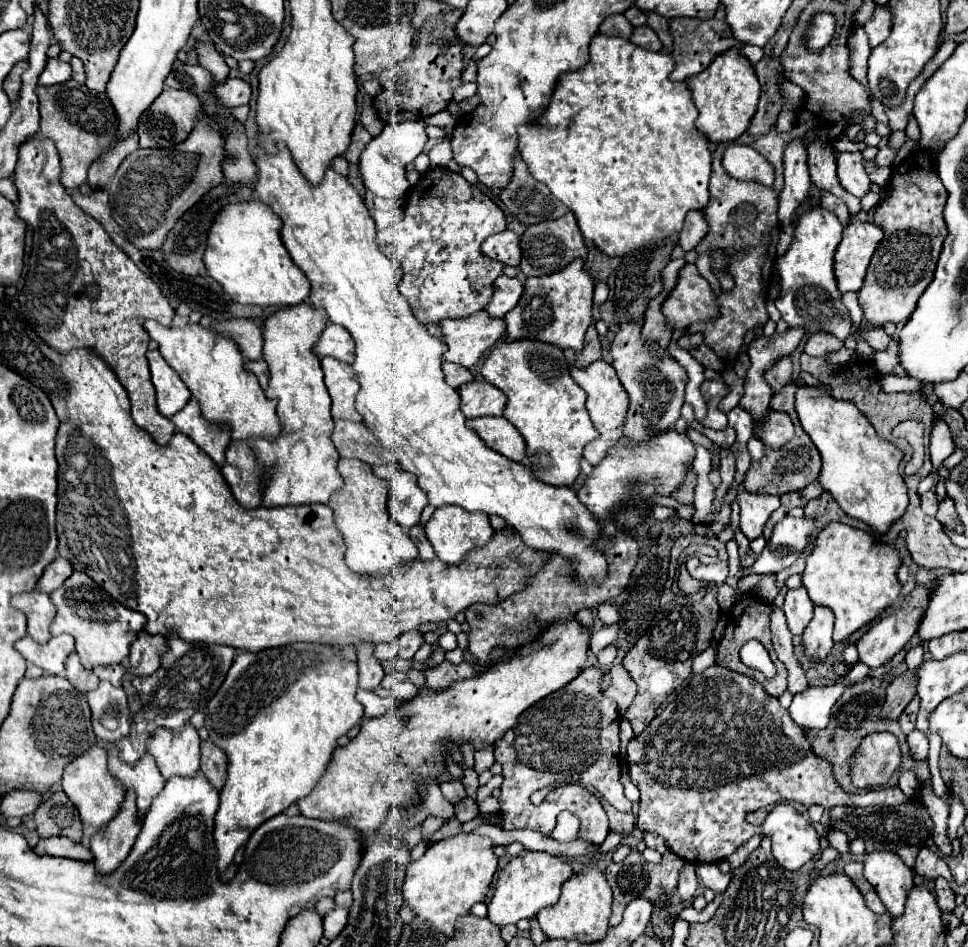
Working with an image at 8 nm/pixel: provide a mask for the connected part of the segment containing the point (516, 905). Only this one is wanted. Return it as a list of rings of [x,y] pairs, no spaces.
[[[524,851],[522,855],[514,857],[496,879],[494,897],[488,903],[488,919],[492,923],[508,925],[518,923],[520,919],[532,919],[542,907],[554,905],[560,899],[560,887],[574,875],[574,869],[558,855],[546,851]]]

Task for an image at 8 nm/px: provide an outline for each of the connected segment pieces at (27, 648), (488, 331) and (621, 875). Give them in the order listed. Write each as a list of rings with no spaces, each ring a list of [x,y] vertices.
[[[28,635],[16,643],[16,649],[24,655],[24,659],[50,675],[62,675],[66,657],[74,651],[74,639],[70,635],[52,637],[46,645],[36,643]]]
[[[478,311],[462,319],[440,321],[448,351],[444,361],[458,363],[462,367],[474,367],[486,349],[492,349],[504,335],[506,325],[502,319],[490,317],[486,311]]]
[[[634,849],[624,861],[620,863],[610,863],[604,871],[606,875],[606,881],[608,885],[612,887],[614,891],[614,903],[612,903],[612,917],[610,917],[610,925],[618,925],[620,919],[622,919],[622,911],[624,907],[636,899],[636,897],[646,897],[650,899],[652,903],[660,905],[660,903],[666,903],[678,883],[678,875],[680,875],[680,869],[684,869],[688,865],[688,861],[684,861],[680,855],[674,855],[674,851],[666,851],[664,857],[662,857],[662,863],[658,865],[652,865],[652,863],[646,863],[642,853],[638,849]]]

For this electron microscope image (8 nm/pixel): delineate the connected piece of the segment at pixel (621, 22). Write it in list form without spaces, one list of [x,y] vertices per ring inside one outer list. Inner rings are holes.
[[[612,15],[608,19],[602,21],[600,25],[600,33],[606,37],[622,37],[622,39],[630,39],[632,35],[632,25],[624,15]]]

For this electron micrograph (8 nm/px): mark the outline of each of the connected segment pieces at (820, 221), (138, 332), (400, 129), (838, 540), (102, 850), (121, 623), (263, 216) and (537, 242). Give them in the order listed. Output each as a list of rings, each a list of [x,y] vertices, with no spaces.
[[[822,207],[812,209],[798,219],[794,241],[788,253],[778,259],[782,291],[776,307],[790,327],[802,327],[810,335],[826,331],[844,341],[850,333],[852,319],[850,311],[842,303],[842,293],[838,291],[834,275],[834,251],[842,239],[842,229],[840,221]]]
[[[32,137],[20,145],[20,159],[14,175],[14,183],[18,187],[18,217],[32,229],[34,239],[26,283],[20,291],[22,313],[26,315],[34,331],[38,331],[38,335],[56,351],[66,353],[76,347],[92,347],[114,369],[116,377],[128,391],[134,423],[142,427],[146,433],[150,433],[156,439],[156,443],[166,445],[174,435],[176,427],[168,417],[160,415],[156,409],[154,385],[150,379],[150,367],[146,359],[150,337],[142,325],[146,319],[156,319],[162,325],[170,325],[174,309],[162,295],[160,287],[148,275],[144,275],[122,249],[118,249],[112,243],[104,227],[74,203],[70,193],[62,187],[60,175],[60,155],[52,139]]]
[[[424,119],[385,124],[384,131],[378,137],[374,137],[360,155],[360,175],[366,189],[370,189],[376,197],[390,197],[390,199],[404,197],[410,189],[410,183],[406,181],[406,175],[404,175],[406,165],[422,153],[426,141],[428,141],[428,135],[426,135]]]
[[[830,523],[814,539],[814,551],[806,561],[802,583],[816,605],[826,605],[834,611],[834,641],[844,641],[898,599],[902,585],[896,573],[900,567],[902,557],[898,549],[872,539],[866,531]]]
[[[127,791],[124,803],[116,819],[92,837],[90,851],[94,855],[94,865],[98,875],[110,875],[128,857],[136,835],[140,833],[140,823],[136,817],[136,795]]]
[[[74,571],[62,587],[50,593],[52,603],[56,605],[58,613],[52,621],[50,633],[70,633],[76,639],[76,653],[80,663],[86,669],[94,669],[98,665],[122,663],[128,657],[128,647],[136,639],[136,633],[144,627],[146,617],[138,611],[132,611],[118,601],[108,601],[108,593],[96,585],[86,573]]]
[[[256,199],[226,205],[208,235],[204,251],[208,275],[214,277],[238,303],[260,307],[292,307],[304,303],[310,295],[310,281],[290,259],[280,239],[280,229],[280,217]]]
[[[566,213],[564,217],[556,221],[546,221],[532,225],[522,235],[522,261],[520,269],[526,277],[542,277],[552,275],[556,271],[562,271],[562,267],[570,265],[574,259],[586,259],[586,245],[584,237],[576,225],[576,217],[572,213]]]

